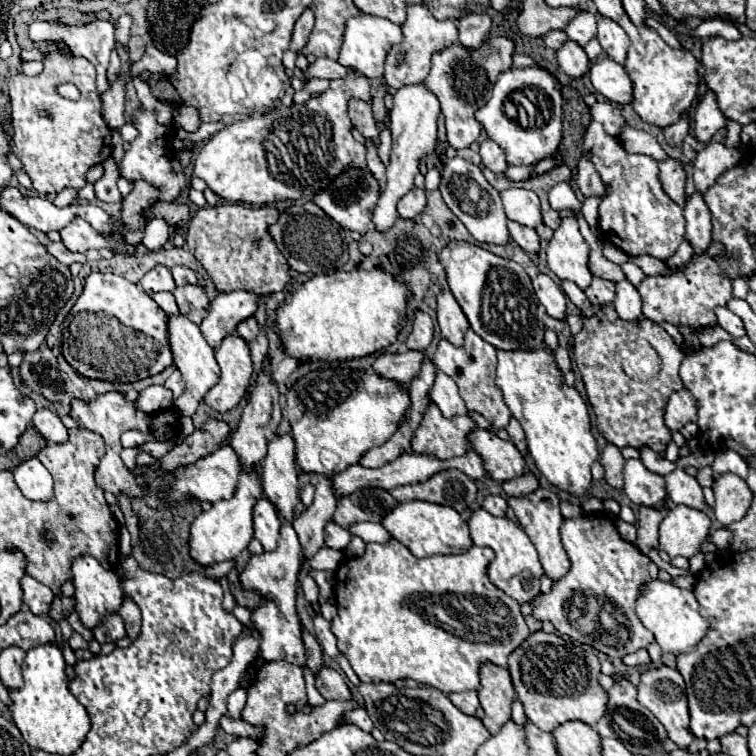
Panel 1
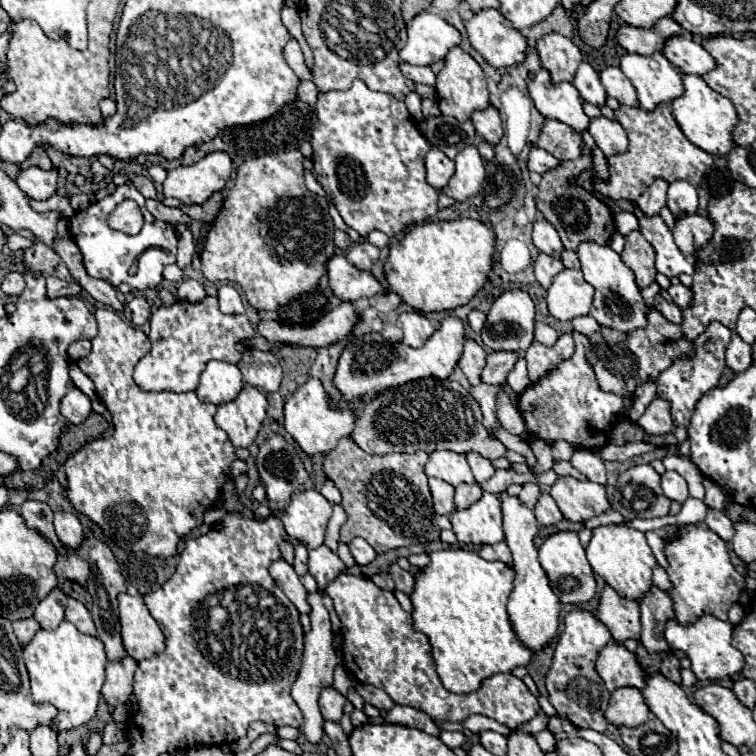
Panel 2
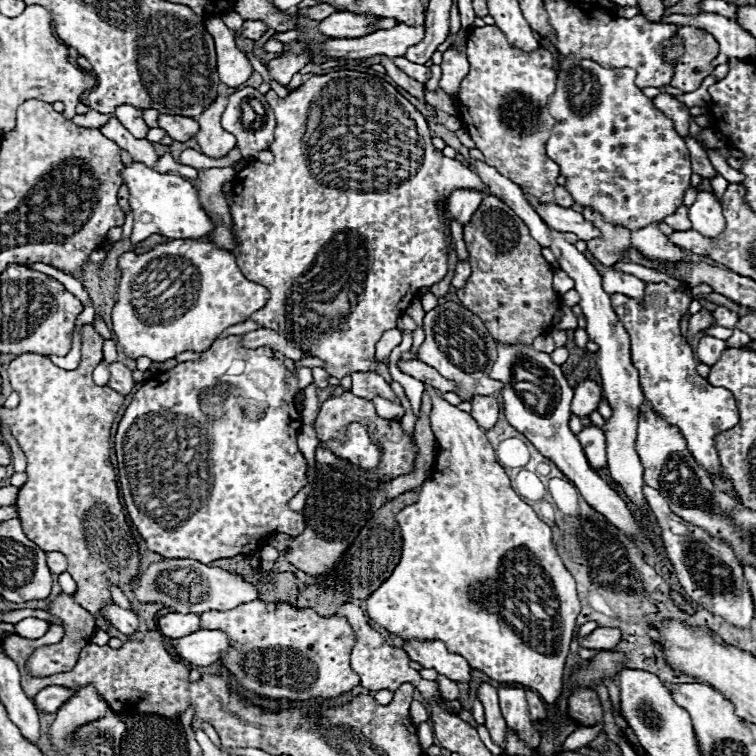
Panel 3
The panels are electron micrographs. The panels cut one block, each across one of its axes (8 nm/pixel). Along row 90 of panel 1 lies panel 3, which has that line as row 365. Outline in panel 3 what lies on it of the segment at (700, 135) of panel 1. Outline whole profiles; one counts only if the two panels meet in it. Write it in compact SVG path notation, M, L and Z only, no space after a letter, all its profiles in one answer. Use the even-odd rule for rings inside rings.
M704 336L696 348L696 356L702 364L710 366L710 364L716 364L718 362L718 356L726 350L726 342L724 340L718 340L718 338L712 338L712 336Z

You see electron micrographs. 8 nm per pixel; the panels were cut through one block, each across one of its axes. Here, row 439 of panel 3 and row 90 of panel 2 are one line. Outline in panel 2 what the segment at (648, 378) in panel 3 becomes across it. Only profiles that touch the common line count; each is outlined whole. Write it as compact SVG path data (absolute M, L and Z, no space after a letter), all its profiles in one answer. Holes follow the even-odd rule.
M682 74L682 84L684 84L684 94L680 98L672 100L672 114L678 122L678 126L682 128L684 136L708 154L726 156L730 152L730 148L734 146L732 128L738 122L734 104L726 96L714 92L700 76Z

